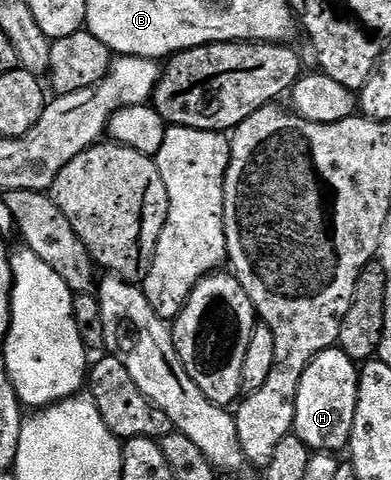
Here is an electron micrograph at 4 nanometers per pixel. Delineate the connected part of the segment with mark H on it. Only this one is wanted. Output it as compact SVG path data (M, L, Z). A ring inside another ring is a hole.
M324 349L311 359L303 379L299 383L299 395L295 395L295 423L293 433L307 443L311 451L340 454L351 439L351 427L355 423L355 407L359 399L361 374L358 362L352 361L340 349Z

